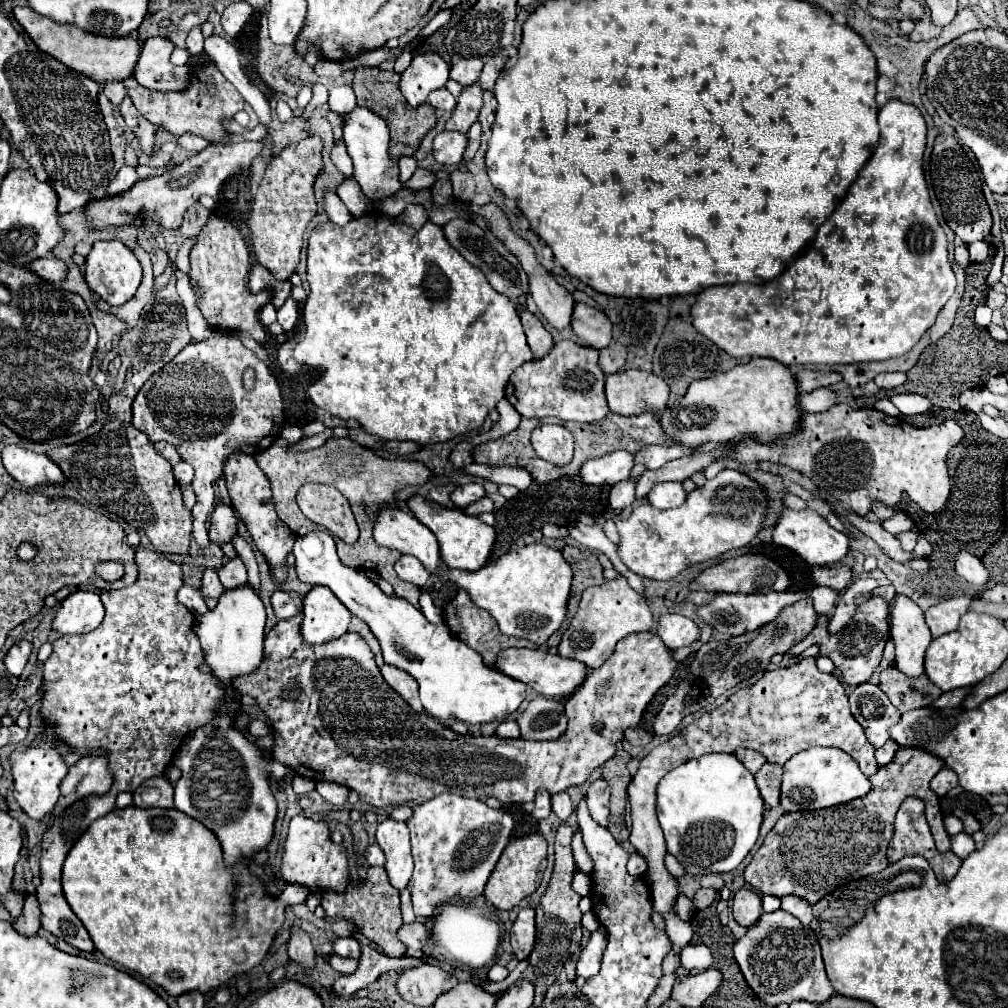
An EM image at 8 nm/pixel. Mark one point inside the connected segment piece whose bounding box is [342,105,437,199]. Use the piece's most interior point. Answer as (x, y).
(366, 135)

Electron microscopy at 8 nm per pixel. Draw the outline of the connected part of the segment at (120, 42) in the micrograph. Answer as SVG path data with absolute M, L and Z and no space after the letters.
M14 7L12 15L36 43L36 47L54 59L62 61L64 65L72 67L74 71L82 71L84 75L96 79L98 83L108 83L116 79L126 79L132 75L136 59L140 55L140 45L134 37L102 37L88 31L82 31L76 25L62 25L48 17L36 15L30 7Z

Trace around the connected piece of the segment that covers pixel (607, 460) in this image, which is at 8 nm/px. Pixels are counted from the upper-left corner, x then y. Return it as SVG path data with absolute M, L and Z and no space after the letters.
M614 451L610 455L588 459L580 467L580 479L584 485L610 485L628 479L634 467L634 455L626 451Z

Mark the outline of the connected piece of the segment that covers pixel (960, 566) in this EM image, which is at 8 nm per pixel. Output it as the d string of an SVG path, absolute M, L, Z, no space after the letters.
M958 551L954 557L956 571L972 585L984 585L988 581L988 571L978 557L968 551Z

